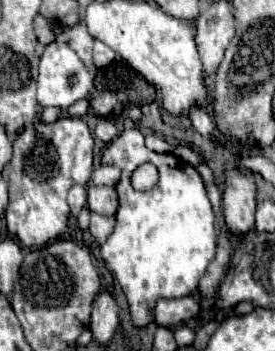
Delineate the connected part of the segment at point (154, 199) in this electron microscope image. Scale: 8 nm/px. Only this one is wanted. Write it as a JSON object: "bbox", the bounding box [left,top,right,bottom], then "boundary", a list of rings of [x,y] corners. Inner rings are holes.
{"bbox":[101,127,219,325],"boundary":[[[135,127],[125,129],[109,143],[103,151],[101,163],[115,165],[123,173],[115,185],[119,197],[115,231],[105,245],[101,245],[101,257],[115,273],[129,299],[133,323],[147,325],[153,319],[151,307],[159,297],[179,299],[197,293],[197,283],[217,253],[219,229],[215,213],[197,169],[173,153],[147,149],[143,133]],[[145,161],[159,167],[159,183],[151,191],[139,193],[131,187],[129,177]]]}

